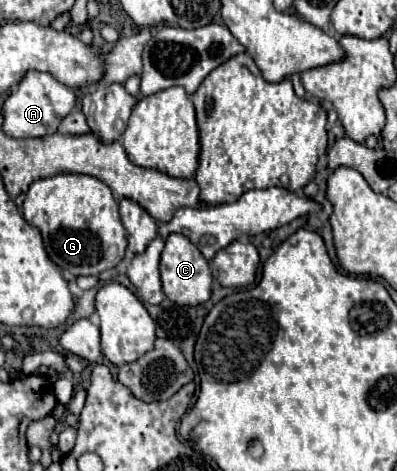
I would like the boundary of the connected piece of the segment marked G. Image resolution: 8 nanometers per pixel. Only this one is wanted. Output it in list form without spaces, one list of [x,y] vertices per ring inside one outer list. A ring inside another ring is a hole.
[[[56,174],[52,178],[40,178],[32,182],[30,190],[26,192],[26,200],[22,206],[22,214],[28,224],[36,226],[42,234],[44,248],[48,258],[62,270],[74,276],[94,276],[108,268],[114,268],[122,258],[128,244],[128,234],[122,226],[118,202],[114,200],[110,188],[88,174]]]

